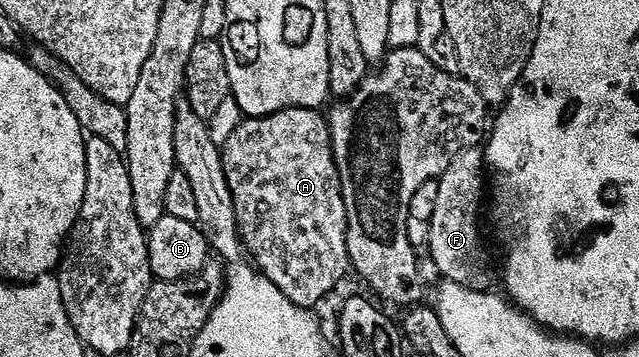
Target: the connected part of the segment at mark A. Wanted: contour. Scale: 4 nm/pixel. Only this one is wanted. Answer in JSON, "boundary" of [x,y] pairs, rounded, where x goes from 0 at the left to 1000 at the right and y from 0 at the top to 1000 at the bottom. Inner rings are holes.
{"boundary":[[[452,300],[448,311],[438,311],[429,322],[413,322],[404,333],[383,328],[377,347],[362,370],[358,389],[349,401],[349,443],[352,448],[352,493],[358,510],[362,541],[368,552],[371,585],[371,627],[387,703],[391,703],[402,728],[401,745],[416,776],[437,807],[446,829],[462,854],[479,866],[495,863],[495,849],[502,849],[534,790],[540,768],[548,768],[549,739],[546,700],[543,697],[543,653],[546,641],[546,599],[543,574],[537,563],[537,529],[534,527],[534,487],[527,471],[527,445],[521,437],[521,384],[515,367],[515,336],[501,308],[487,300]]]}

